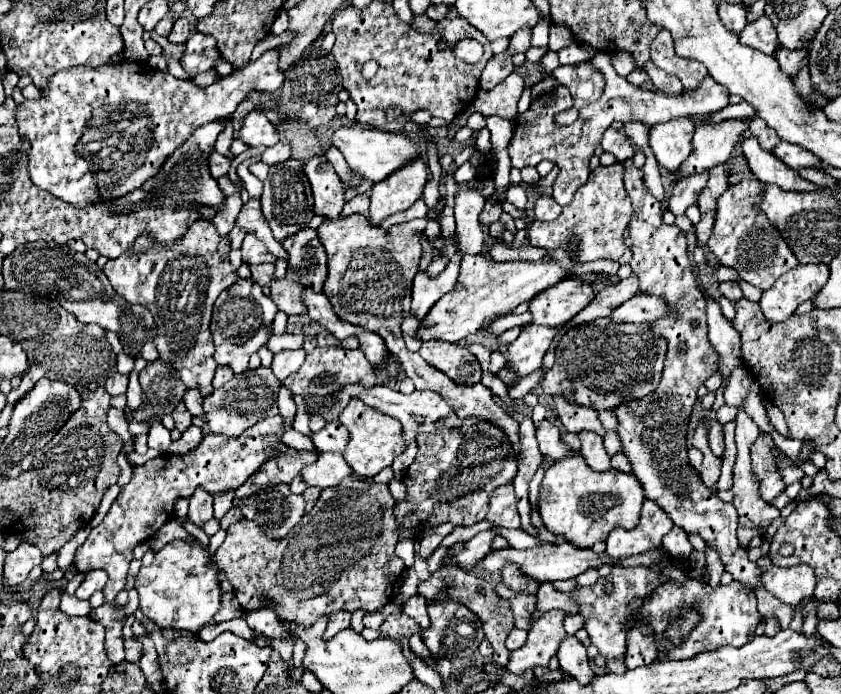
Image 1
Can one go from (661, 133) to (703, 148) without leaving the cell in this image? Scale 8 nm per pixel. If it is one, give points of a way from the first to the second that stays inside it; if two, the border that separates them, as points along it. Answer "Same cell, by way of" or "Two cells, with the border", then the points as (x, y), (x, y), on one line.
Two cells, with the border (673, 173), (680, 170), (680, 166), (685, 162), (685, 159), (688, 159), (688, 156), (692, 154), (692, 138), (697, 127)

